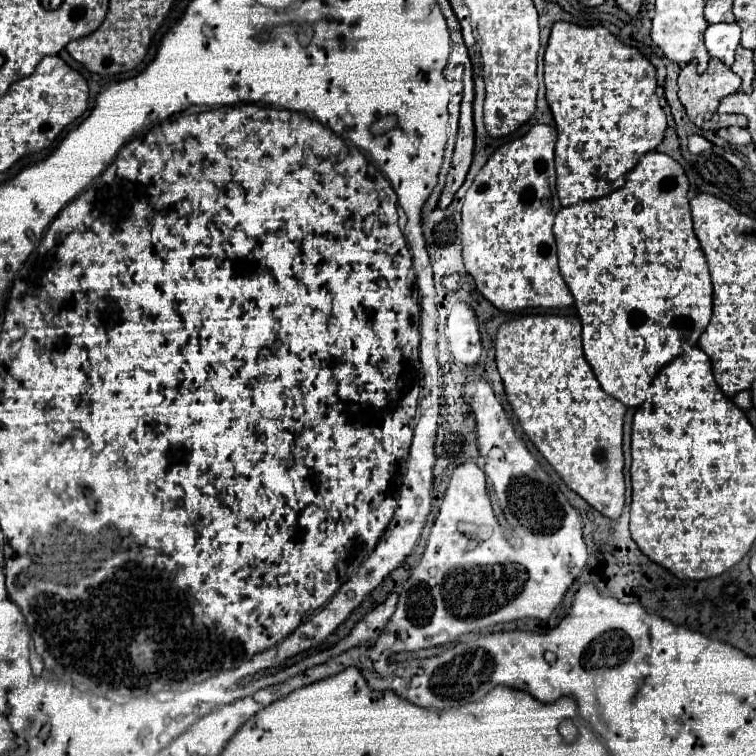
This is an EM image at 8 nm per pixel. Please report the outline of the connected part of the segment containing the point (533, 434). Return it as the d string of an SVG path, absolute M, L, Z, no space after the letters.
M526 315L506 321L496 335L496 365L504 381L508 403L512 405L524 433L554 467L562 481L584 501L610 519L618 519L624 509L624 455L622 423L626 407L600 389L582 351L582 323L578 317Z

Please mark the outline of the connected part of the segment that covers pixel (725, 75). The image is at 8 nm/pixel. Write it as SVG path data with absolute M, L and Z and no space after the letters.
M710 59L710 65L706 69L706 73L698 75L696 73L696 61L690 61L686 67L682 67L680 75L678 75L678 99L680 103L684 105L690 121L700 127L700 129L722 129L722 127L746 127L748 125L748 119L744 115L720 115L716 113L718 111L718 103L720 99L724 99L726 95L732 95L734 91L740 89L740 77L728 67L724 65L720 59Z

